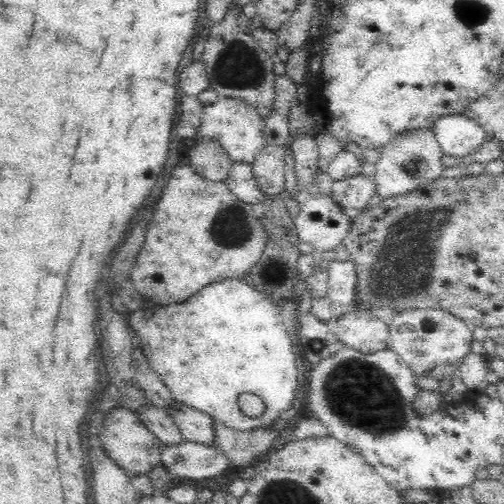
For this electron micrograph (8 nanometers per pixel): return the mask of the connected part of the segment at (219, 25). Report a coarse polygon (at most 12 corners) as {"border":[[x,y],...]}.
{"border":[[242,3],[212,23],[200,62],[210,88],[264,117],[274,62],[239,29]]}

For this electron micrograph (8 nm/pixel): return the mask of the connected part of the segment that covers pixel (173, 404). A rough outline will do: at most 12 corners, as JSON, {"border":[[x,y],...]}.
{"border":[[173,399],[165,410],[188,442],[212,446],[213,420]]}

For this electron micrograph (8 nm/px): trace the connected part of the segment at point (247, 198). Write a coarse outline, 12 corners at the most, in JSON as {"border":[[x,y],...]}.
{"border":[[233,163],[224,183],[246,205],[265,200],[251,164]]}

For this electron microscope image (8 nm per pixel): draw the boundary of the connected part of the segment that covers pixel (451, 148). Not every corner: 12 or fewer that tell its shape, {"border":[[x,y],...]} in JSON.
{"border":[[460,114],[429,130],[442,154],[457,159],[488,138]]}

